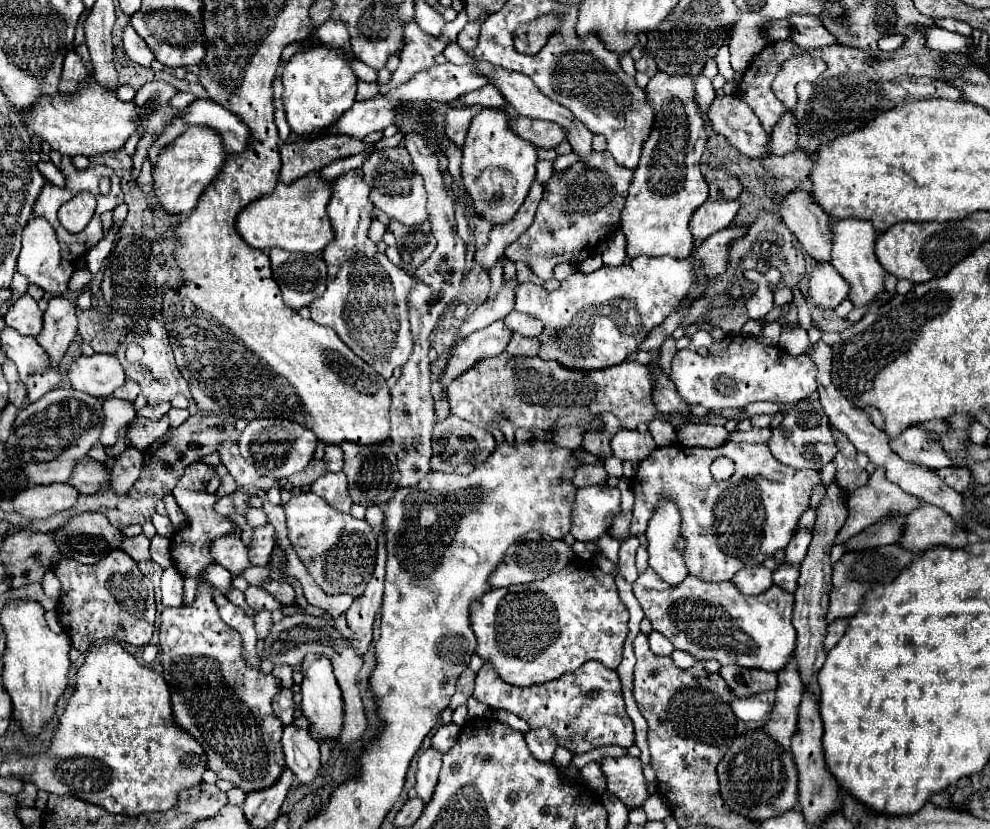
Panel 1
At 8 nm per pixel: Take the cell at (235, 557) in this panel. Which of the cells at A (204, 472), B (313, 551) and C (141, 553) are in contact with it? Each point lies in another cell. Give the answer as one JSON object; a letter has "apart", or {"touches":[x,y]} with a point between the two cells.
{"A":{"touches":[218,538]},"B":"apart","C":"apart"}

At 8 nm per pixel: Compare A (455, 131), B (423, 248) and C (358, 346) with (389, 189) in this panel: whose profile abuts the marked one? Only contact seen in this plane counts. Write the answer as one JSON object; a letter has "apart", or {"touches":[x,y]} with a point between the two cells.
{"A":"apart","B":{"touches":[406,224]},"C":{"touches":[368,189]}}

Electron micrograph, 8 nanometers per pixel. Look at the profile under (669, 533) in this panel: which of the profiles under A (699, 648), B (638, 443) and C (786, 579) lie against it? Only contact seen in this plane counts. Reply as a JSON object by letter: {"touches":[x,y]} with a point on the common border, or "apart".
{"A":{"touches":[665,581]},"B":"apart","C":"apart"}

